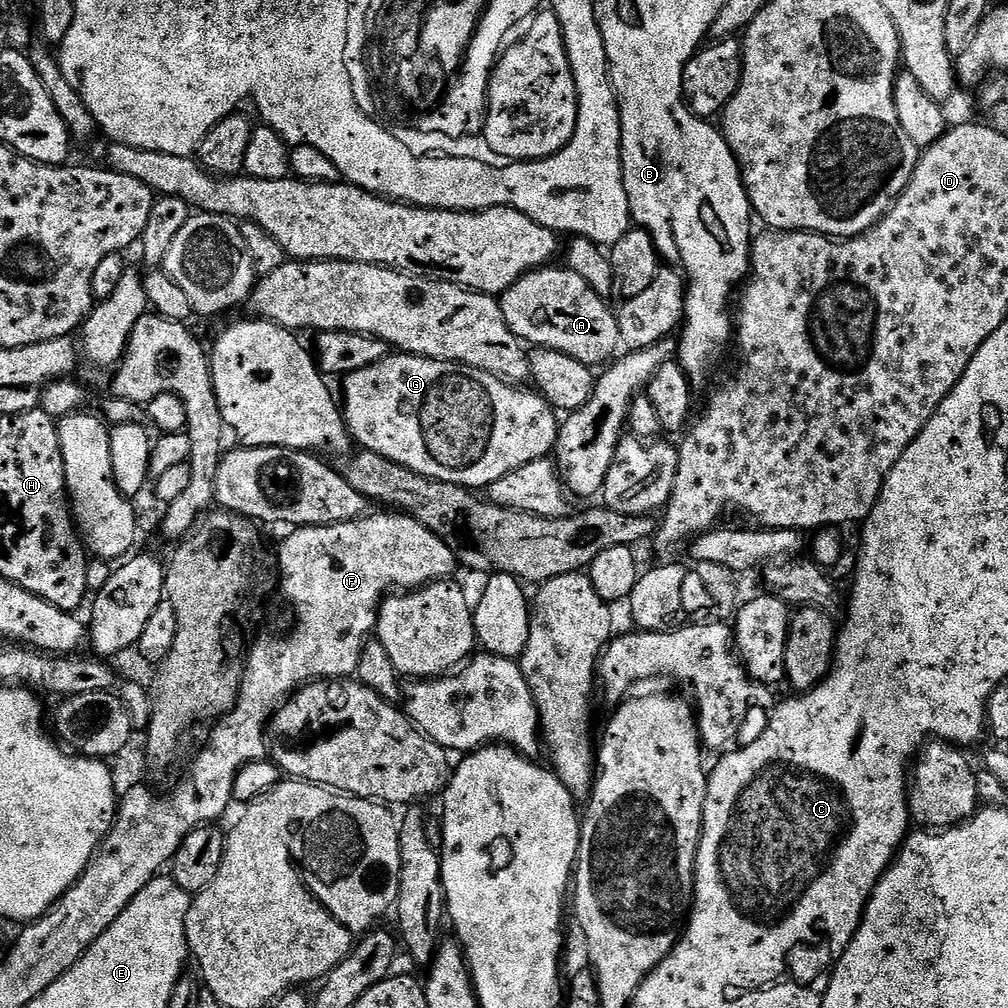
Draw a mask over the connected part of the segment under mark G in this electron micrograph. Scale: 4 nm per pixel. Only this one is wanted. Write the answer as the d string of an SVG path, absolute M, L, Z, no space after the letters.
M389 354L373 364L366 365L360 370L349 372L343 377L344 400L342 396L342 415L344 423L348 425L348 433L352 435L353 441L363 451L382 454L382 458L390 458L390 462L398 462L406 466L411 472L420 476L442 483L460 484L471 490L487 489L489 484L498 482L510 470L518 470L518 466L524 466L526 462L541 460L547 457L556 447L556 434L558 431L558 416L551 404L540 395L539 392L528 386L513 386L502 376L495 376L486 370L480 370L474 366L459 364L453 360L435 360L425 356L409 356L407 354Z

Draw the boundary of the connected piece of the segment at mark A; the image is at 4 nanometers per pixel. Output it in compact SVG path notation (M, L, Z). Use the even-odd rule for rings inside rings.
M545 266L535 272L527 272L525 276L518 278L518 282L514 282L506 291L500 293L498 299L502 318L506 318L506 326L510 326L510 330L525 345L558 350L589 366L597 366L596 364L600 363L603 365L611 361L617 355L616 348L618 349L620 344L616 312L608 309L609 301L605 297L590 290L586 281L578 278L578 274L574 274L567 266L552 267Z

